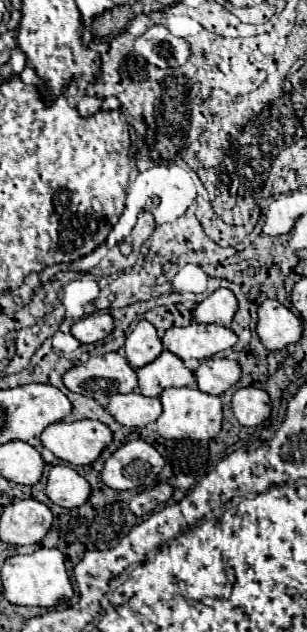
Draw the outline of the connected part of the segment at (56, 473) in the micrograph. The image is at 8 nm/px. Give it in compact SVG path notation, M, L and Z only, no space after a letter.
M55 465L49 469L45 493L55 505L75 509L87 501L91 487L75 469L67 465Z

